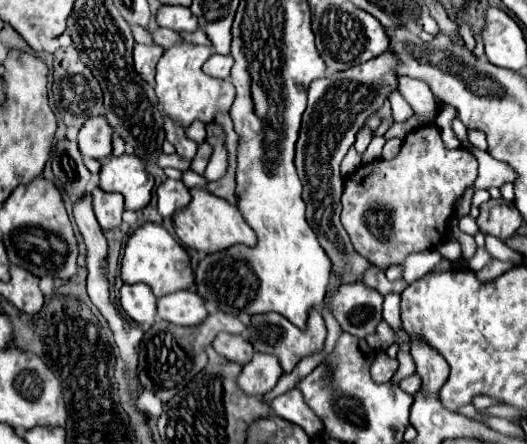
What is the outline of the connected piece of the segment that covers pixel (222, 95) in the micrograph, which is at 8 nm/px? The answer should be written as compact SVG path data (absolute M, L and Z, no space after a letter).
M189 42L175 44L165 50L157 64L155 76L155 94L165 110L175 122L181 126L189 126L193 120L201 120L205 124L213 122L217 112L227 112L235 98L235 88L227 80L217 80L207 76L201 66L211 58L213 50L209 46L195 46Z

